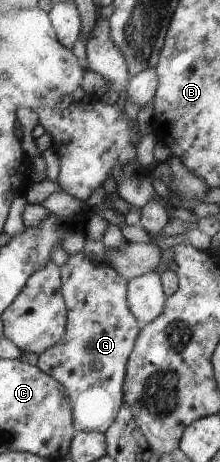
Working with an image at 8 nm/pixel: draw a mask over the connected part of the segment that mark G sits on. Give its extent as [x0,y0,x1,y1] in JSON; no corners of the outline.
[38,250,142,433]

